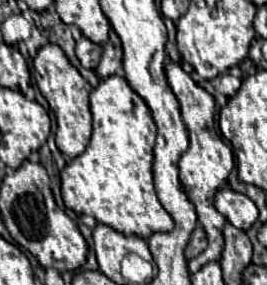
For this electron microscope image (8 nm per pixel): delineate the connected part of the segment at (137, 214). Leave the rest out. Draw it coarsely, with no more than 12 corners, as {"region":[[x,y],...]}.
{"region":[[122,76],[92,90],[90,144],[62,176],[76,214],[146,240],[156,126]]}

